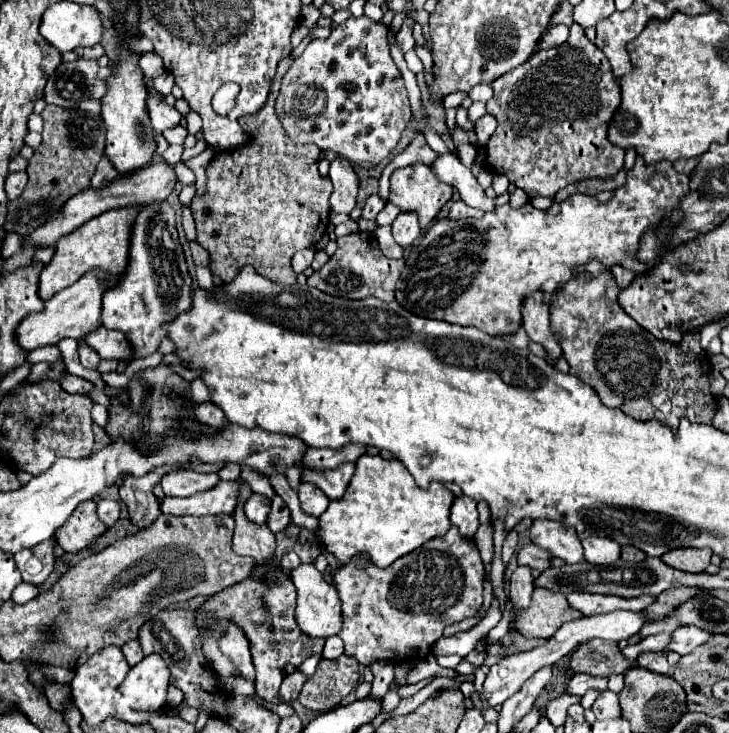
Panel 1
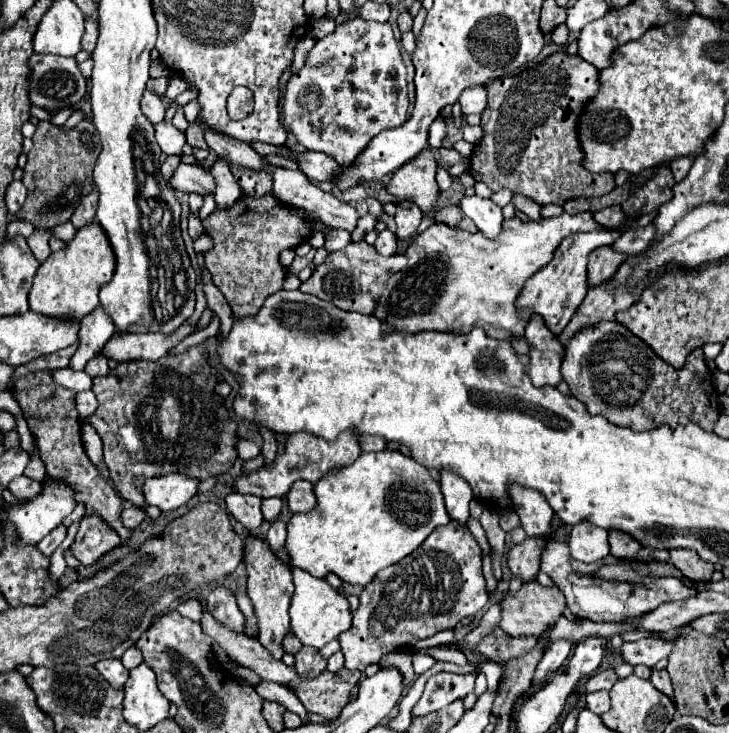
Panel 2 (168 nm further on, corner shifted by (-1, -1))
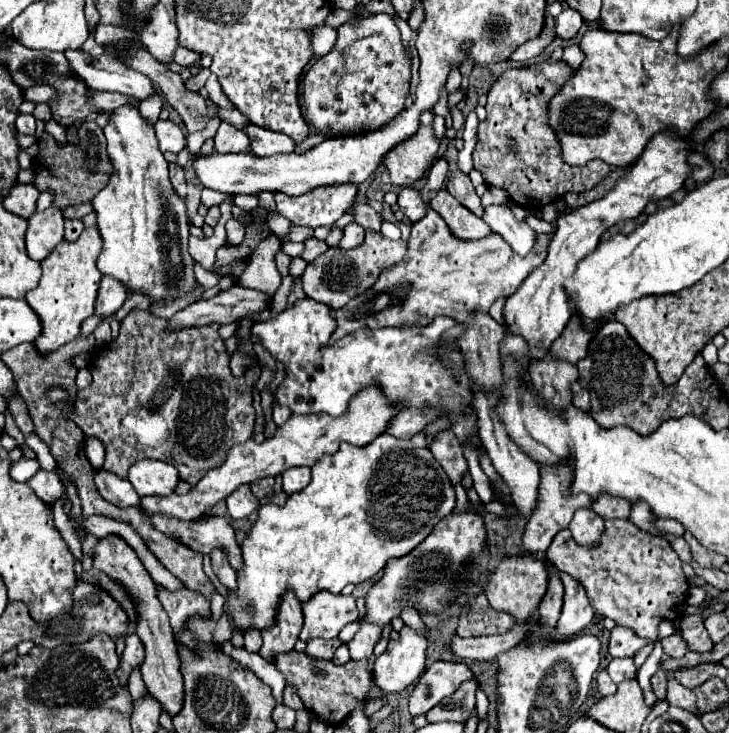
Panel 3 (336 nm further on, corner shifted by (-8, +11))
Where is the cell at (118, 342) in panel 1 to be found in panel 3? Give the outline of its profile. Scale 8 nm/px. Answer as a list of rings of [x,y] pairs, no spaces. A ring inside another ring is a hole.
[[[232,286],[214,298],[202,298],[176,312],[170,320],[170,326],[188,328],[206,324],[232,324],[242,318],[250,318],[252,312],[260,312],[260,308],[264,308],[264,300],[272,300],[272,296],[258,290]]]

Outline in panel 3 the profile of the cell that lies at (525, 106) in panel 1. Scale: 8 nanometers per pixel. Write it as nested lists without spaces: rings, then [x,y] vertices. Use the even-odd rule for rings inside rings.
[[[548,60],[532,68],[510,68],[488,92],[488,118],[478,126],[478,144],[472,154],[474,168],[484,176],[488,186],[506,190],[508,198],[526,210],[542,210],[566,192],[590,190],[610,172],[610,166],[600,160],[594,162],[596,166],[566,166],[556,134],[548,126],[548,102],[572,74],[572,68],[562,60]]]

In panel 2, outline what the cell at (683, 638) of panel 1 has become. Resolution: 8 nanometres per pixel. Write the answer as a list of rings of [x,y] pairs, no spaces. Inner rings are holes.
[[[643,638],[637,642],[625,642],[621,646],[621,656],[625,658],[625,662],[629,664],[643,664],[653,668],[659,660],[669,658],[669,652],[673,648],[673,640],[665,640],[665,638]]]

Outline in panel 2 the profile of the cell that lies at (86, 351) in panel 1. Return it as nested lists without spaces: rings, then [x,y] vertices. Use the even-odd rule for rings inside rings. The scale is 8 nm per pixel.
[[[103,308],[93,310],[91,314],[87,314],[81,320],[81,330],[79,330],[79,348],[73,354],[69,366],[79,370],[81,366],[85,366],[91,358],[99,356],[105,342],[115,334],[115,328],[109,320],[109,316],[105,316]]]

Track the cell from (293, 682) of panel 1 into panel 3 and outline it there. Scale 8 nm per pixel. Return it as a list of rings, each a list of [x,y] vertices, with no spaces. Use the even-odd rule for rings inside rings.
[[[334,638],[334,640],[310,640],[308,642],[308,648],[306,648],[306,654],[312,656],[312,658],[322,658],[322,660],[332,660],[336,648],[342,646],[342,640]]]

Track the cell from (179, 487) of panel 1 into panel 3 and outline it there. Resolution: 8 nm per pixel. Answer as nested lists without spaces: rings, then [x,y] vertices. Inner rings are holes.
[[[140,460],[128,470],[128,480],[136,488],[138,496],[166,496],[172,494],[178,484],[178,470],[160,460]]]

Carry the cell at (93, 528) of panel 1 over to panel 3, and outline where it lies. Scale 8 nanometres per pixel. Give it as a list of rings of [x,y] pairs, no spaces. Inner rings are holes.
[[[106,536],[106,538],[102,538],[98,542],[96,556],[94,556],[94,566],[98,570],[102,570],[104,574],[108,574],[116,584],[126,588],[126,594],[134,602],[136,614],[138,614],[136,634],[142,640],[142,644],[146,646],[146,660],[144,660],[144,664],[140,668],[142,680],[144,680],[148,692],[160,702],[162,710],[168,712],[170,716],[176,716],[176,712],[180,712],[182,702],[184,702],[180,658],[176,656],[178,652],[176,652],[172,628],[170,628],[170,622],[168,622],[168,614],[164,612],[162,604],[156,598],[156,584],[152,582],[150,574],[142,566],[142,562],[136,556],[136,552],[124,540],[120,540],[116,536]]]

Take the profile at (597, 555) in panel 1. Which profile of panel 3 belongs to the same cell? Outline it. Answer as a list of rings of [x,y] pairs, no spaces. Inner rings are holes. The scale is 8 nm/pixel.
[[[580,508],[576,510],[572,522],[568,524],[568,530],[572,532],[572,538],[578,544],[592,546],[600,540],[600,534],[604,530],[604,520],[592,508]]]

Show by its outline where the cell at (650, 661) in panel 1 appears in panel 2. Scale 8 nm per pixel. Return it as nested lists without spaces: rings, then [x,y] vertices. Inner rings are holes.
[[[653,668],[653,672],[651,672],[651,682],[653,682],[653,686],[655,686],[659,692],[667,694],[669,698],[673,698],[673,688],[671,688],[671,680],[669,680],[667,670],[655,670],[655,668]]]

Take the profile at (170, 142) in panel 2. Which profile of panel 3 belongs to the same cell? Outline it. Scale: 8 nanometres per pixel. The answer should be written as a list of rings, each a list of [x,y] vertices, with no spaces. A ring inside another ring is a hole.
[[[158,120],[154,126],[156,132],[156,140],[158,140],[158,148],[160,152],[174,152],[178,154],[184,146],[186,146],[186,138],[180,126],[176,126],[170,120]]]

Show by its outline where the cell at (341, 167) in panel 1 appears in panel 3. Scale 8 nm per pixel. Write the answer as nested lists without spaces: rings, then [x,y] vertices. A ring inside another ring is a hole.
[[[248,124],[244,132],[250,138],[250,152],[256,156],[274,156],[274,154],[294,152],[294,142],[286,134],[264,130],[254,124]]]

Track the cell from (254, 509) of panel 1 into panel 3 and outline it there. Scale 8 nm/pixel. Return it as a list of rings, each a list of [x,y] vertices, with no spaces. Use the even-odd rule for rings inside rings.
[[[244,484],[240,488],[236,488],[236,492],[232,492],[228,498],[226,498],[226,506],[228,506],[228,514],[234,518],[234,520],[240,520],[240,518],[246,518],[250,512],[254,512],[260,502],[258,498],[252,494],[250,486]]]

